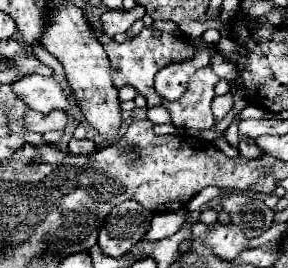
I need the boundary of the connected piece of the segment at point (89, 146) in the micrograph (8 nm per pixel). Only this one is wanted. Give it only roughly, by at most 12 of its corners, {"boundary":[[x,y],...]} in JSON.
{"boundary":[[76,140],[68,144],[70,154],[90,154],[96,144],[92,140]]}

